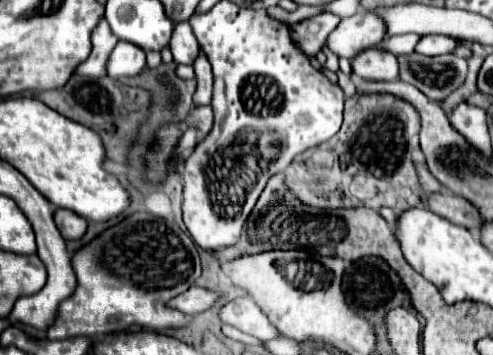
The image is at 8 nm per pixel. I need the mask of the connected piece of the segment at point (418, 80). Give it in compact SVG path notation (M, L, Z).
M410 53L398 57L400 63L400 79L418 87L430 99L442 99L442 95L450 95L468 75L466 59L454 55L438 55L426 57L420 53Z

